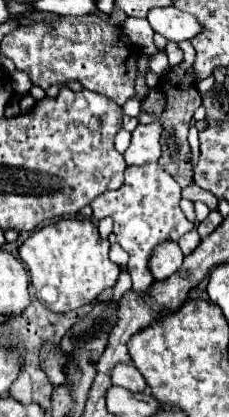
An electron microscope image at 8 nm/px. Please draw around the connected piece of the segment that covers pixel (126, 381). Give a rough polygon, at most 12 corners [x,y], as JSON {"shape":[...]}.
{"shape":[[116,364],[112,384],[130,392],[144,392],[146,380],[138,368]]}

